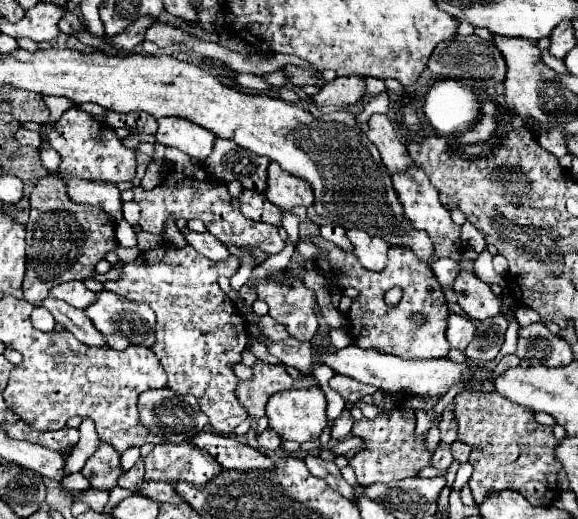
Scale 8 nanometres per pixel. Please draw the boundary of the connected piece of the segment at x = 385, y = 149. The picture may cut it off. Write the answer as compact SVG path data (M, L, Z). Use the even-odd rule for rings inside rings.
M372 115L368 119L368 133L366 135L378 147L382 161L390 173L406 171L408 167L414 165L406 147L396 137L394 127L386 115Z

